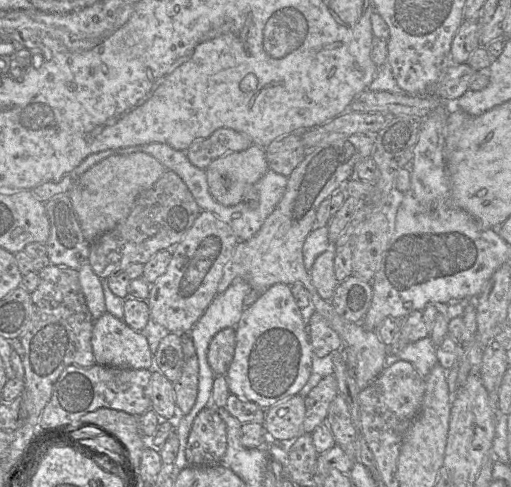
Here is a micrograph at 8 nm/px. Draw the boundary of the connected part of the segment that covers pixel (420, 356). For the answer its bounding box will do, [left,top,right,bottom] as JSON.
[384,336,438,377]

